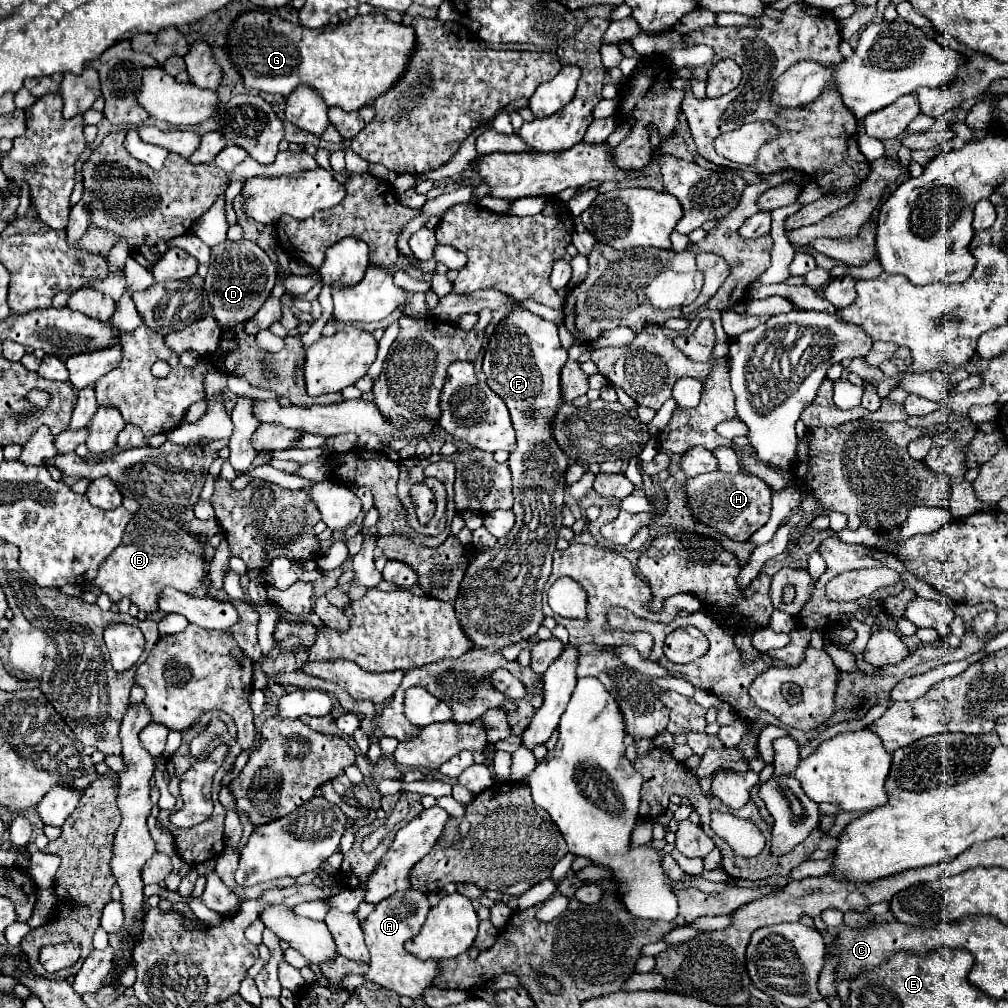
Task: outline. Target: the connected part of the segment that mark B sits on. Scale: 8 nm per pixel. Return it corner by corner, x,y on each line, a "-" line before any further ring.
140,508
128,522
122,544
100,564
94,584
106,592
112,602
128,596
140,610
154,612
162,588
174,586
180,592
194,592
204,582
208,568
200,552
200,544
196,544
176,520
164,520
164,516
152,512
152,508

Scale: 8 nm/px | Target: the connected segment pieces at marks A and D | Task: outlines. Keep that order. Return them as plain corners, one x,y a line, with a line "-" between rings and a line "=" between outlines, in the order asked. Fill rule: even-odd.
418,890
396,892
394,896
382,900
378,904
378,908
362,922
366,946
370,950
370,970
368,970
368,974
360,976
358,986
368,980
368,982
380,984
388,990
394,990
400,996
410,996
412,1000
422,998
424,990
434,986
434,980
438,978
438,972
440,972
438,962
436,960
420,960
418,956
412,956
404,948
404,942
422,930
428,910
430,910
428,896
=
224,240
222,244
212,248
208,276
204,290
208,292
208,300
214,312
214,318
220,326
236,326
240,322
250,320
276,284
276,268
268,254
250,240

